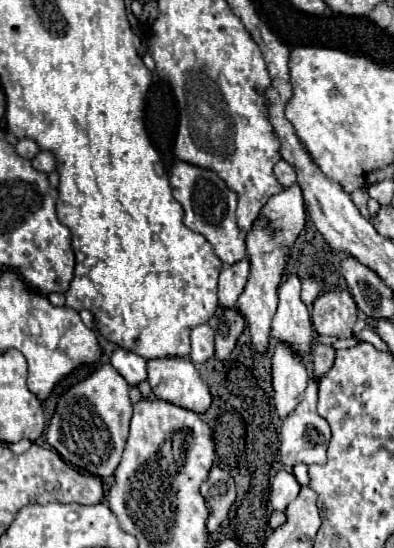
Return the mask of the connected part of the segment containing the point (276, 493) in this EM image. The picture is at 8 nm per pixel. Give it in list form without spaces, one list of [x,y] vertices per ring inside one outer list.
[[[280,470],[270,483],[269,501],[273,509],[286,510],[286,506],[298,496],[300,484],[294,474]]]

